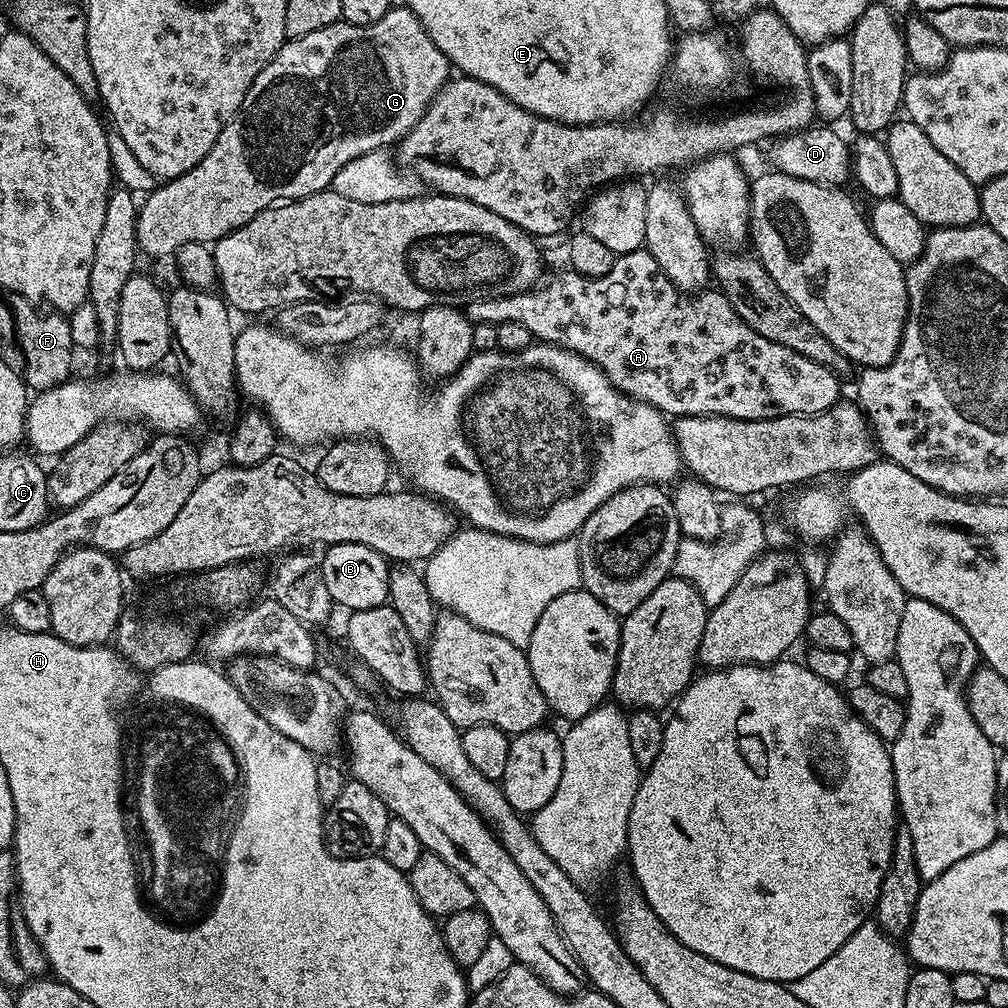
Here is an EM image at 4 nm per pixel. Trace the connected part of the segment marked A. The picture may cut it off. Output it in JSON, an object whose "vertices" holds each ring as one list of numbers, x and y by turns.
{"vertices":[[646,250,617,255,610,274,598,278,571,270,550,276,527,292,470,302,466,315,473,325,522,322,537,341,577,352,599,366,608,375,612,387,654,406,668,418,725,416,758,420,782,415,818,415,841,399,841,377,826,366,750,330,723,292,704,290,696,295,681,292]]}

